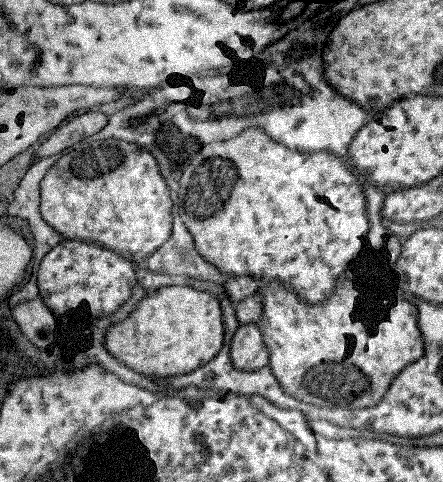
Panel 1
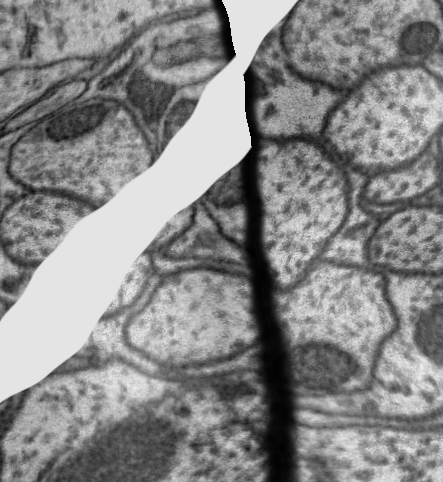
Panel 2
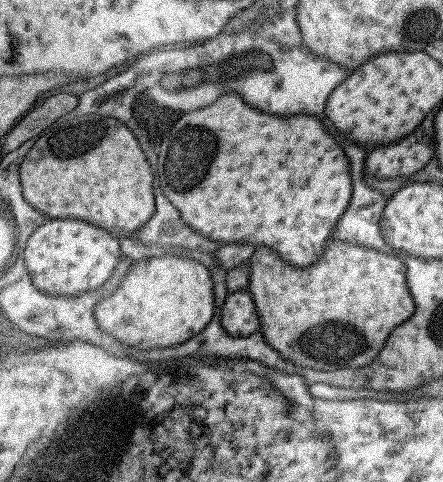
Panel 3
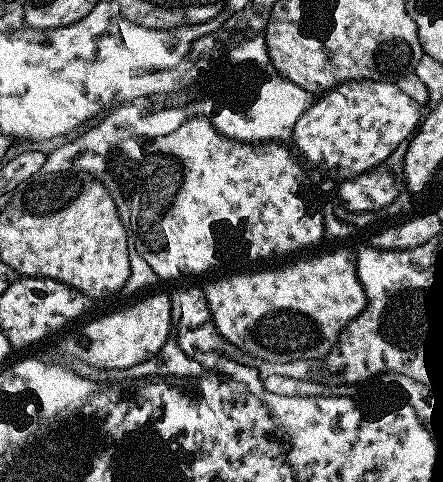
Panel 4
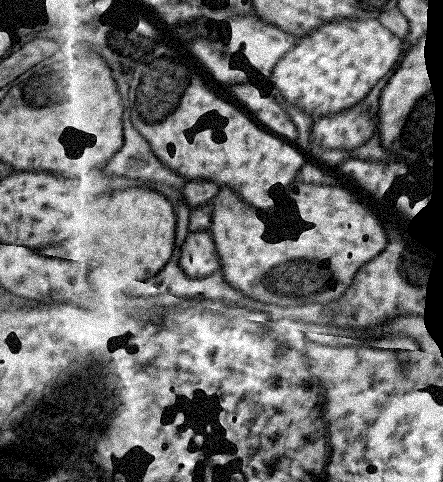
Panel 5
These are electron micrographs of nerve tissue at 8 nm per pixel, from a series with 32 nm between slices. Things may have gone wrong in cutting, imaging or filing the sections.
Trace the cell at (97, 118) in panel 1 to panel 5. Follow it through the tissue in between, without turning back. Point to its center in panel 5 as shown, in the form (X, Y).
(6, 73)

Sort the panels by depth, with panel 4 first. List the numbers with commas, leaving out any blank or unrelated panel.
4, 5, 3, 2, 1

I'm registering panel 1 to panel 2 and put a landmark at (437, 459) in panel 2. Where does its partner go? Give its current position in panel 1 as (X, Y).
(421, 474)

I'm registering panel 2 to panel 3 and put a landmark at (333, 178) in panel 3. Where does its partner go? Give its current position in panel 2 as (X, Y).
(331, 201)

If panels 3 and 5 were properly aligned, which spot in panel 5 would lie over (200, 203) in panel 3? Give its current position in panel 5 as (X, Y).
(170, 136)

